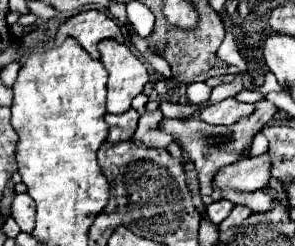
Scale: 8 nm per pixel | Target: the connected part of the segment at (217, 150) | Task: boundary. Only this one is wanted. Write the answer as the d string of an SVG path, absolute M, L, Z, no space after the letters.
M261 100L261 102L257 102L257 110L251 116L241 118L233 126L209 126L203 120L195 120L195 118L189 118L189 120L171 120L171 118L165 118L165 120L161 120L159 128L163 132L173 134L177 138L177 142L181 144L181 148L195 160L195 168L197 168L199 182L201 182L201 194L211 194L211 178L215 176L215 172L221 166L237 162L239 156L241 156L241 152L253 142L253 136L273 118L273 114L277 110L279 108L273 102Z

